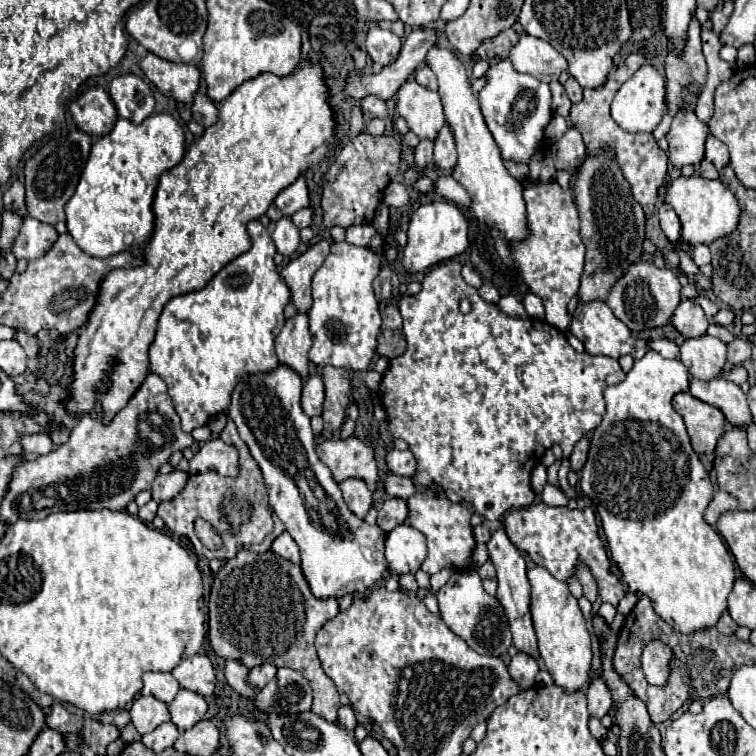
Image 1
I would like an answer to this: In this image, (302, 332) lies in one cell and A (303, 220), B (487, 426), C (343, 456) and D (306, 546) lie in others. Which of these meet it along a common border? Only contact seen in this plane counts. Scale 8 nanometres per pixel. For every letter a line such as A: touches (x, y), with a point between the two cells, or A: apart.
A: apart
B: apart
C: apart
D: touches (293, 369)

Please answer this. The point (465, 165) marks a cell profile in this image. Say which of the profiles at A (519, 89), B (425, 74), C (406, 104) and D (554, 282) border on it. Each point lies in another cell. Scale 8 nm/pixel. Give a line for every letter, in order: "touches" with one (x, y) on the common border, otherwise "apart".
A: touches (488, 128)
B: touches (434, 74)
C: touches (442, 106)
D: touches (522, 198)

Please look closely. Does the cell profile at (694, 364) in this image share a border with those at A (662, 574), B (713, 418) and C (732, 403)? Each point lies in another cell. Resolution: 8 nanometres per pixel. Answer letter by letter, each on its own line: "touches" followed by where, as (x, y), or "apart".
A: touches (684, 365)
B: apart
C: touches (702, 379)

